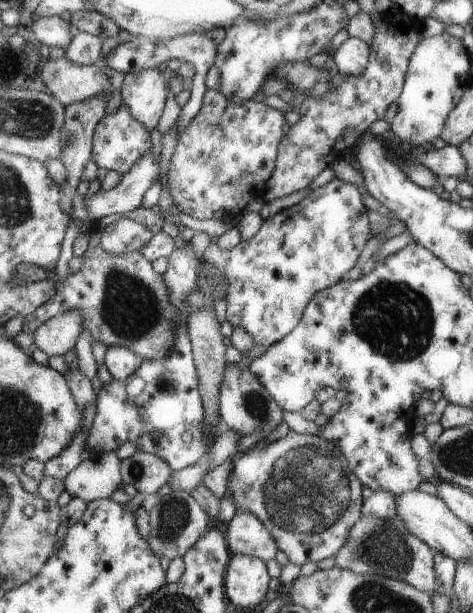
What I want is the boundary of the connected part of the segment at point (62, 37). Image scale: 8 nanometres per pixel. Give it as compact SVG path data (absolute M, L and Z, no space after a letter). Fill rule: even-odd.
M44 16L30 22L29 26L34 35L48 48L61 47L66 51L67 47L72 43L70 21L64 21L59 16Z

